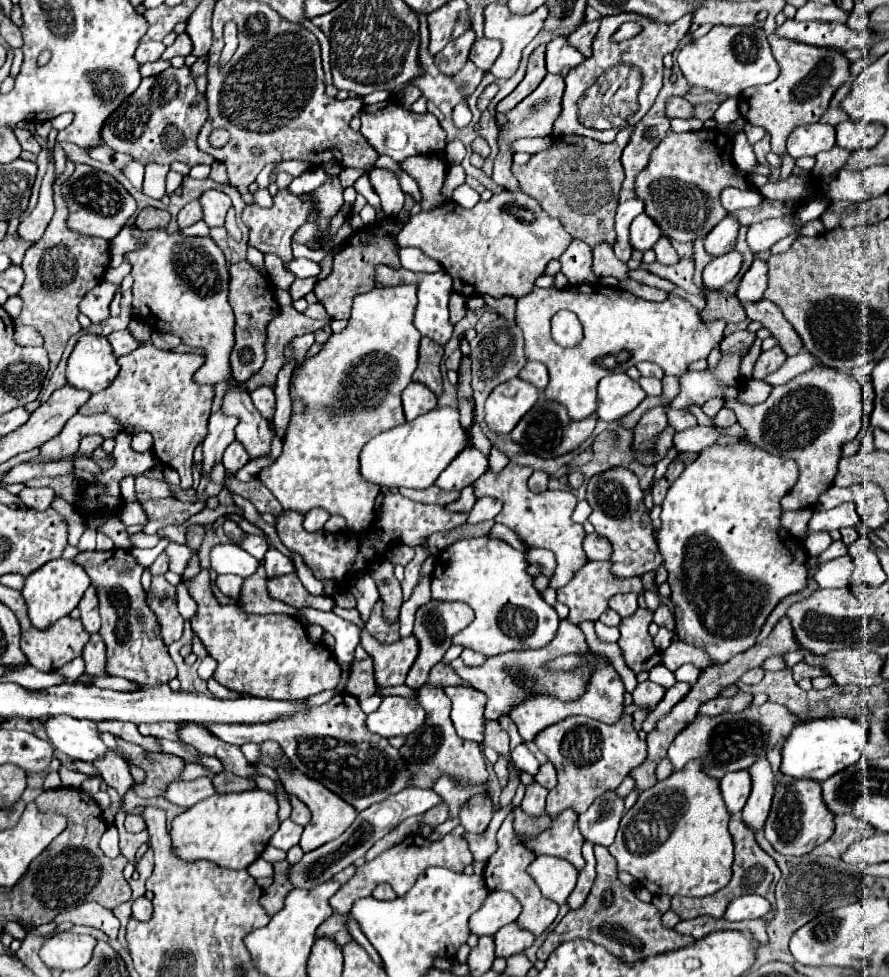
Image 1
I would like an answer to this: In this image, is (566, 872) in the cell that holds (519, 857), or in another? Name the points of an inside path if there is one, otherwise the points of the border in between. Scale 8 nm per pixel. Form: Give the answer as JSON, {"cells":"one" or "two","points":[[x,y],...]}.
{"cells":"two","points":[[535,856],[534,861],[529,864],[526,871],[536,882],[540,893],[559,906]]}

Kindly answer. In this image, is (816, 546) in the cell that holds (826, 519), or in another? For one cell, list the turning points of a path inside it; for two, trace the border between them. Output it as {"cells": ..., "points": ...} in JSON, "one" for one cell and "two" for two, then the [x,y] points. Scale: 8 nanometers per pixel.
{"cells":"two","points":[[804,542],[810,535],[822,531],[829,532]]}

